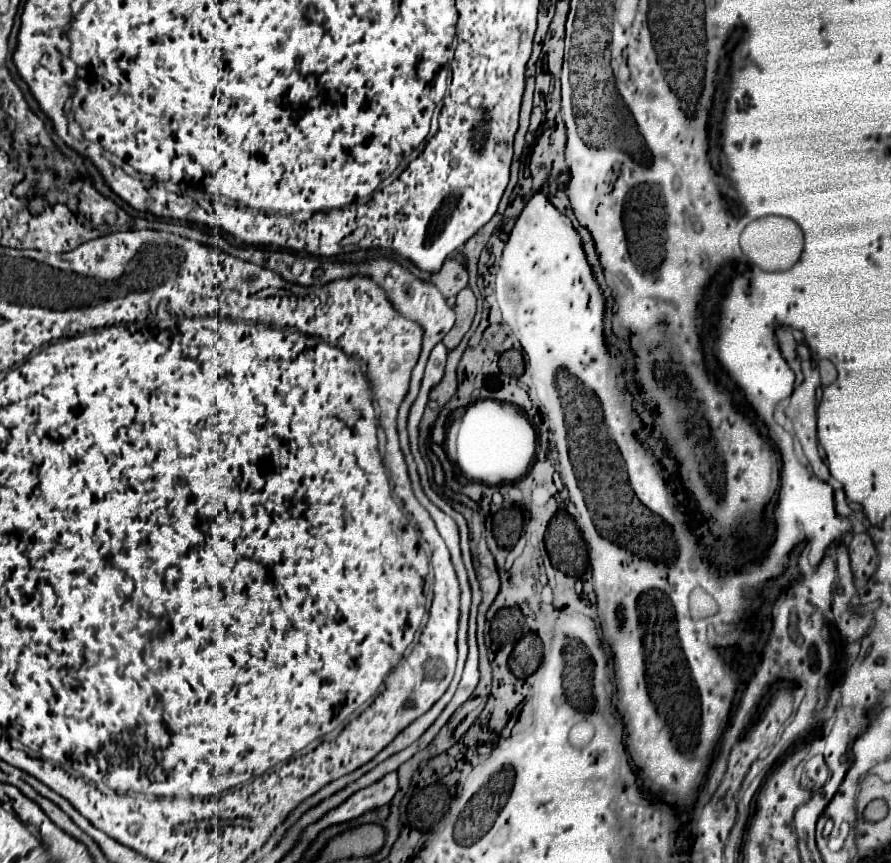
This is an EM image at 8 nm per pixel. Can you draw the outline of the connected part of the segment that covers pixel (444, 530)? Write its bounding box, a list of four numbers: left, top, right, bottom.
[405,454,469,590]

